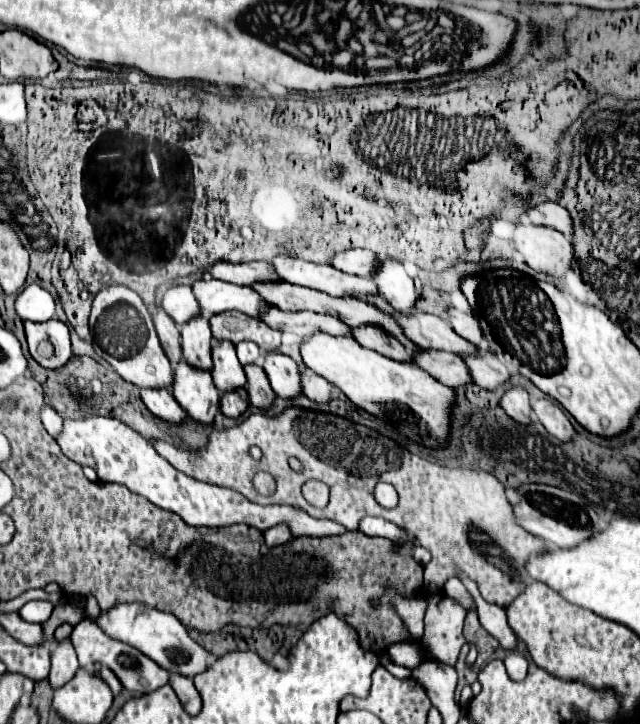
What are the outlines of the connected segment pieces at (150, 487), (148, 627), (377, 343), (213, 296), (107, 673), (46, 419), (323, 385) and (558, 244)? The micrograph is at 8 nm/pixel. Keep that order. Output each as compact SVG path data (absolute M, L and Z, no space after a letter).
M91 416L83 420L65 420L65 428L57 438L63 454L82 467L93 468L101 482L123 484L131 492L145 496L155 506L175 512L189 526L229 526L229 524L247 524L259 530L267 530L279 522L287 522L295 536L333 536L343 534L345 526L333 520L315 520L307 512L291 508L291 506L259 506L249 502L235 490L225 490L221 486L213 486L207 482L199 482L175 470L165 458L157 454L151 442L147 442L141 434L131 430L127 424L115 418Z
M121 602L109 610L103 610L95 622L101 624L101 630L109 632L111 638L131 644L169 672L179 672L183 676L193 678L195 674L207 670L213 660L207 650L201 650L201 646L191 640L187 628L173 614L157 612L155 608L149 608L141 602Z
M359 326L353 330L353 336L361 346L371 348L387 358L393 358L399 362L411 362L411 354L399 344L399 340L377 326Z
M197 280L193 284L193 292L201 304L201 310L209 316L225 310L239 310L257 318L257 308L261 310L261 306L269 306L269 302L261 302L261 296L255 290L221 280Z
M103 666L99 674L101 674L101 678L103 678L103 680L109 684L109 688L113 690L113 694L119 694L119 692L121 692L121 688L123 688L123 686L121 686L119 678L117 678L117 676L115 676L115 674L113 674L109 668L105 668L105 666Z
M45 406L45 410L41 412L41 420L43 420L43 424L45 424L45 428L47 428L47 432L55 438L59 432L61 432L61 426L63 426L63 418L53 410L53 408L49 408L49 406Z
M305 370L301 376L303 376L303 392L309 400L317 404L329 404L335 398L333 394L335 388L325 378L315 374L313 370Z
M523 226L523 234L529 230L529 254L523 254L527 264L553 278L561 278L571 270L573 244L557 230L543 226Z

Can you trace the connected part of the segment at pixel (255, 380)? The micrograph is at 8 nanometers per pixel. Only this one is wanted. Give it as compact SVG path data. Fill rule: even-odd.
M249 364L245 366L245 374L247 374L247 392L249 392L249 402L255 408L271 408L275 402L275 392L269 386L269 378L265 374L265 370L261 366Z

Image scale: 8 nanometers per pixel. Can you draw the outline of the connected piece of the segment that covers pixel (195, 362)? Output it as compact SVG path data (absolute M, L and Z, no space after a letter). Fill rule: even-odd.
M199 316L191 322L181 326L181 346L183 346L183 360L187 360L191 366L197 366L199 370L209 370L213 366L209 358L211 350L211 328L209 320Z

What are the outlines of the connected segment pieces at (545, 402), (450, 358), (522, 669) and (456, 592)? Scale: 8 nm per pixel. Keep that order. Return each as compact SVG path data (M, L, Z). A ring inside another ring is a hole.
M543 398L543 400L531 402L531 406L533 406L535 418L547 428L549 434L559 438L561 442L571 442L575 438L575 434L577 434L575 428L571 426L569 418L555 402L551 402L549 398Z
M425 350L413 358L415 366L427 370L433 378L443 382L445 386L457 388L465 384L473 384L473 378L469 374L469 368L465 366L465 360L457 354L439 352L439 350Z
M509 652L509 656L505 658L505 666L507 666L509 678L513 678L515 682L525 680L525 674L527 674L527 660L525 660L523 656L519 656L517 652Z
M450 578L443 588L444 593L461 604L466 611L476 609L475 601L458 578Z

